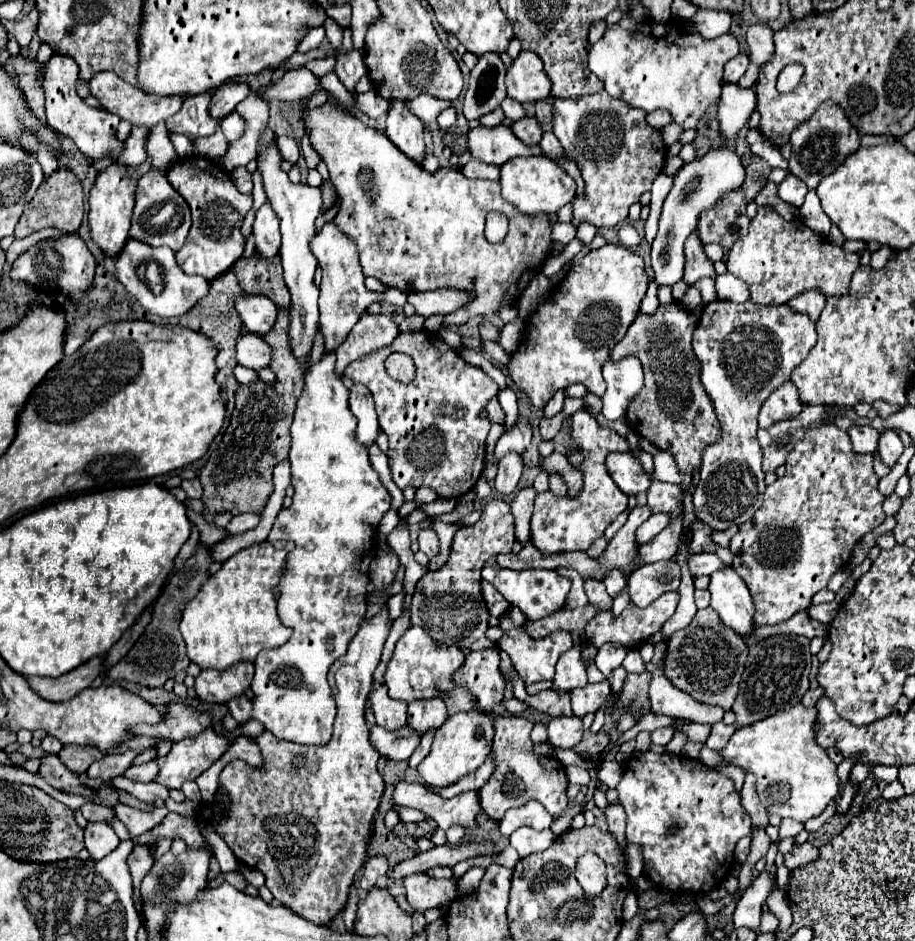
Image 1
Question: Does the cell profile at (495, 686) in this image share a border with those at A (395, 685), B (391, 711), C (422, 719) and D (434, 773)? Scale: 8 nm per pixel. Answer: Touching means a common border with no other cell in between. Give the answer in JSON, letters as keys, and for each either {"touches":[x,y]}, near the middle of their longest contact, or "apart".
{"A":{"touches":[463,684]},"B":"apart","C":"apart","D":{"touches":[486,711]}}

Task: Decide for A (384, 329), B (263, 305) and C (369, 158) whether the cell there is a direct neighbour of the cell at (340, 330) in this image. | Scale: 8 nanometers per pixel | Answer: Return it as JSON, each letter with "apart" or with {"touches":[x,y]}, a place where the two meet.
{"A":{"touches":[349,332]},"B":"apart","C":{"touches":[355,246]}}

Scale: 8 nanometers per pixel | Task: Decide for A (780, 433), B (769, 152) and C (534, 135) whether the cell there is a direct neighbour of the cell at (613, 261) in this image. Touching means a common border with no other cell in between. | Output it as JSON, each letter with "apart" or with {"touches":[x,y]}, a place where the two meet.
{"A":"apart","B":"apart","C":"apart"}

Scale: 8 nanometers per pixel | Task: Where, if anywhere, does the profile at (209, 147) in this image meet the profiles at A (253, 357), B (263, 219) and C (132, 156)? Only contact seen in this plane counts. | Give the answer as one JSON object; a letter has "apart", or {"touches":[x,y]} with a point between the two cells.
{"A":"apart","B":"apart","C":"apart"}

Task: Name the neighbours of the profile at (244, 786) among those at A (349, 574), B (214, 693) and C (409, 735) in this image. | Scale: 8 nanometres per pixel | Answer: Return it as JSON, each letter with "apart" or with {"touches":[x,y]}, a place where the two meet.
{"A":{"touches":[333,699]},"B":"apart","C":{"touches":[371,744]}}

